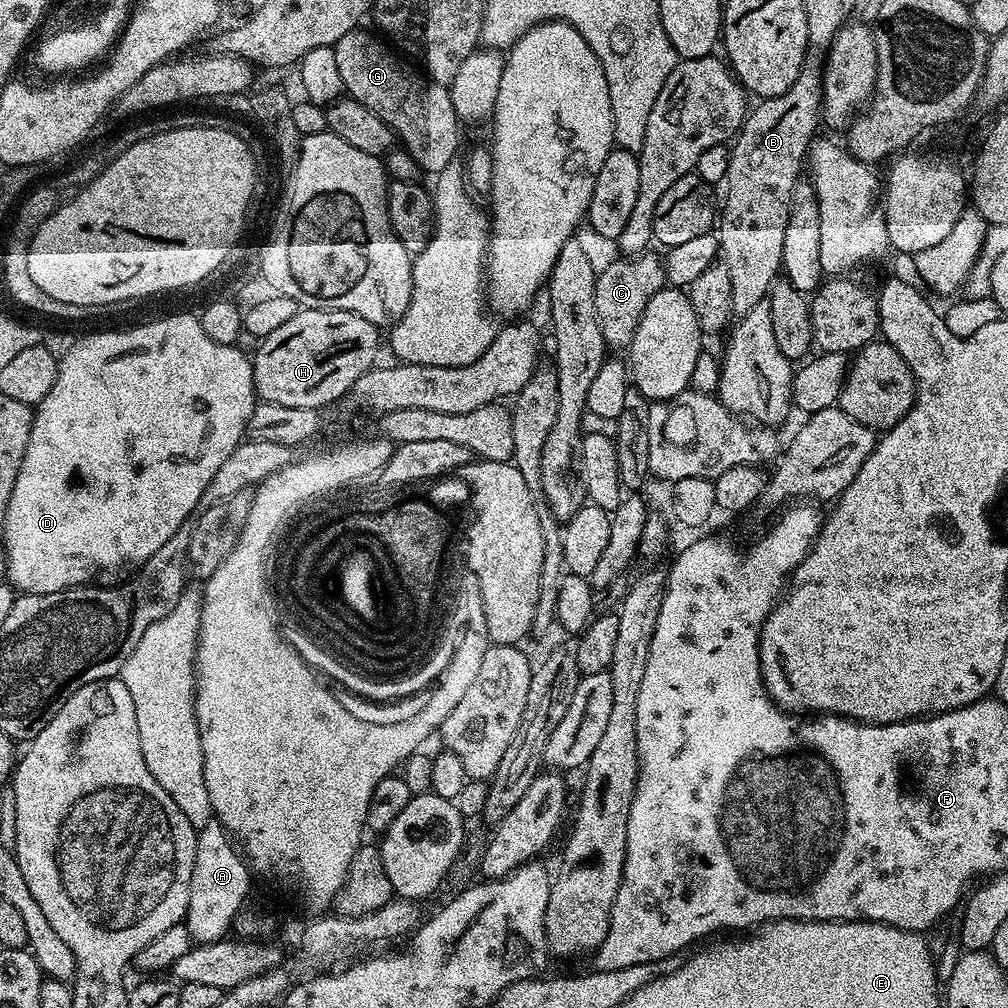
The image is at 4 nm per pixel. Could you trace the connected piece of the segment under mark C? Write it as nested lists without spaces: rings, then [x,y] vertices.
[[[649,250],[638,256],[619,258],[620,260],[614,261],[613,264],[599,269],[594,286],[594,310],[598,310],[598,326],[602,328],[602,338],[609,349],[625,348],[628,350],[633,347],[632,339],[638,330],[638,322],[642,322],[642,310],[646,310],[646,302],[650,302],[650,298],[654,298],[658,290],[666,287],[664,261],[659,255],[656,257],[654,253],[655,251]]]

